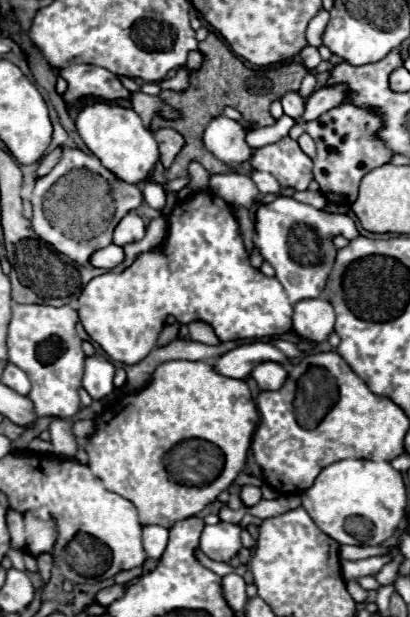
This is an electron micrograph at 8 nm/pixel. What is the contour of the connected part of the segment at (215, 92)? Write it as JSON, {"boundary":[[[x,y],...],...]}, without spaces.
{"boundary":[[[209,34],[203,42],[199,42],[199,50],[205,54],[205,62],[203,62],[203,66],[199,70],[191,72],[191,88],[187,92],[161,90],[161,94],[159,94],[161,100],[165,100],[173,108],[181,110],[183,118],[177,120],[177,122],[171,122],[171,120],[165,120],[161,116],[155,116],[151,120],[151,126],[149,126],[153,132],[161,130],[161,128],[173,128],[185,138],[185,144],[183,144],[181,152],[177,154],[171,170],[165,172],[167,180],[187,176],[187,166],[189,166],[191,160],[201,162],[211,174],[229,174],[231,168],[225,162],[221,162],[219,158],[215,158],[203,144],[203,130],[207,128],[207,124],[213,118],[221,116],[223,108],[231,106],[231,108],[235,108],[235,110],[239,110],[243,114],[243,120],[253,120],[259,126],[271,126],[275,122],[269,116],[271,102],[279,100],[287,92],[297,92],[301,80],[307,74],[305,66],[299,64],[299,62],[291,62],[291,68],[289,68],[289,64],[281,64],[281,66],[261,68],[261,72],[253,72],[253,70],[245,68],[243,62],[215,34]]]}

